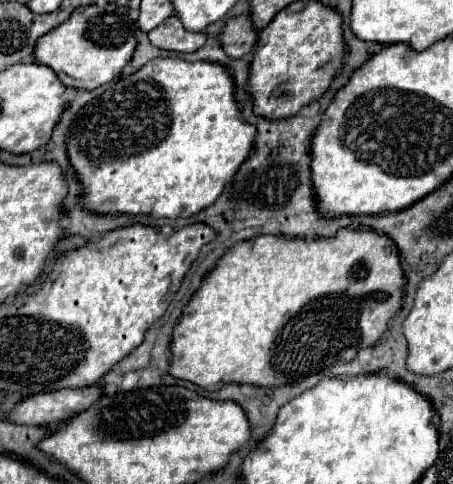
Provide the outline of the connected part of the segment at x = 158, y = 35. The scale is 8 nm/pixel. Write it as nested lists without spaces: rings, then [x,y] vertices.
[[[176,15],[168,17],[162,25],[152,29],[148,33],[148,39],[158,49],[178,51],[178,53],[192,53],[206,43],[206,37],[202,33],[186,31],[182,27],[182,21]]]

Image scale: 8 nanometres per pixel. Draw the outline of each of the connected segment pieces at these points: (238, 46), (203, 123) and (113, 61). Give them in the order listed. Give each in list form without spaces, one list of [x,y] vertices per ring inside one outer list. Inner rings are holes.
[[[238,15],[226,21],[222,31],[218,33],[218,41],[228,57],[232,59],[244,59],[252,53],[256,45],[258,33],[252,27],[250,15]]]
[[[158,57],[158,59],[148,61],[142,69],[134,71],[130,77],[118,79],[102,95],[98,95],[96,99],[86,103],[78,111],[78,115],[74,117],[74,121],[66,133],[66,153],[76,171],[78,183],[82,185],[82,209],[84,211],[98,213],[98,215],[120,213],[120,215],[150,215],[154,219],[160,219],[160,217],[186,219],[186,217],[196,215],[198,211],[210,207],[216,201],[216,197],[222,193],[224,185],[228,185],[232,181],[232,177],[238,171],[238,167],[242,165],[242,161],[246,161],[246,157],[254,151],[254,137],[256,137],[256,127],[248,125],[240,119],[240,109],[236,107],[236,99],[234,99],[234,81],[222,65],[206,63],[206,61],[188,63],[188,61],[182,61],[176,57]]]
[[[116,3],[76,7],[64,23],[38,39],[38,45],[34,45],[34,59],[36,63],[50,67],[64,87],[92,91],[114,81],[128,65],[136,49],[134,29],[136,23],[130,19],[128,9]]]

